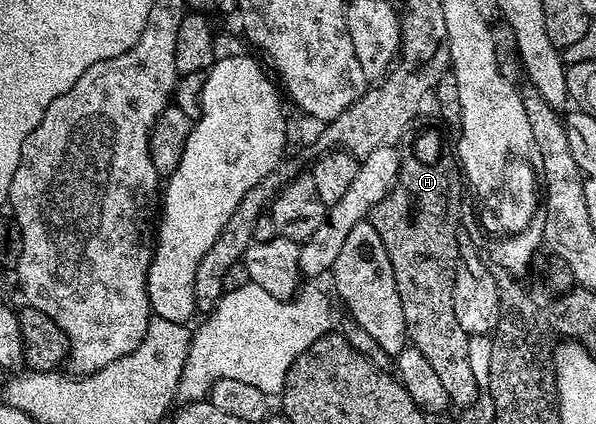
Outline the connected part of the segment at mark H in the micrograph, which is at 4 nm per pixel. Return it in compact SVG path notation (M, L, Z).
M427 128L412 142L411 153L400 159L397 182L389 194L377 202L369 217L377 234L381 234L381 242L385 242L385 254L389 254L389 262L393 266L393 278L397 282L397 294L401 294L401 310L405 314L407 339L433 365L433 371L441 377L451 404L455 406L471 404L481 396L481 389L473 378L473 369L469 367L471 337L461 330L461 322L457 322L457 314L453 314L453 282L461 255L459 207L463 204L463 188L465 181L452 145L451 148L447 145L446 138L437 129Z

